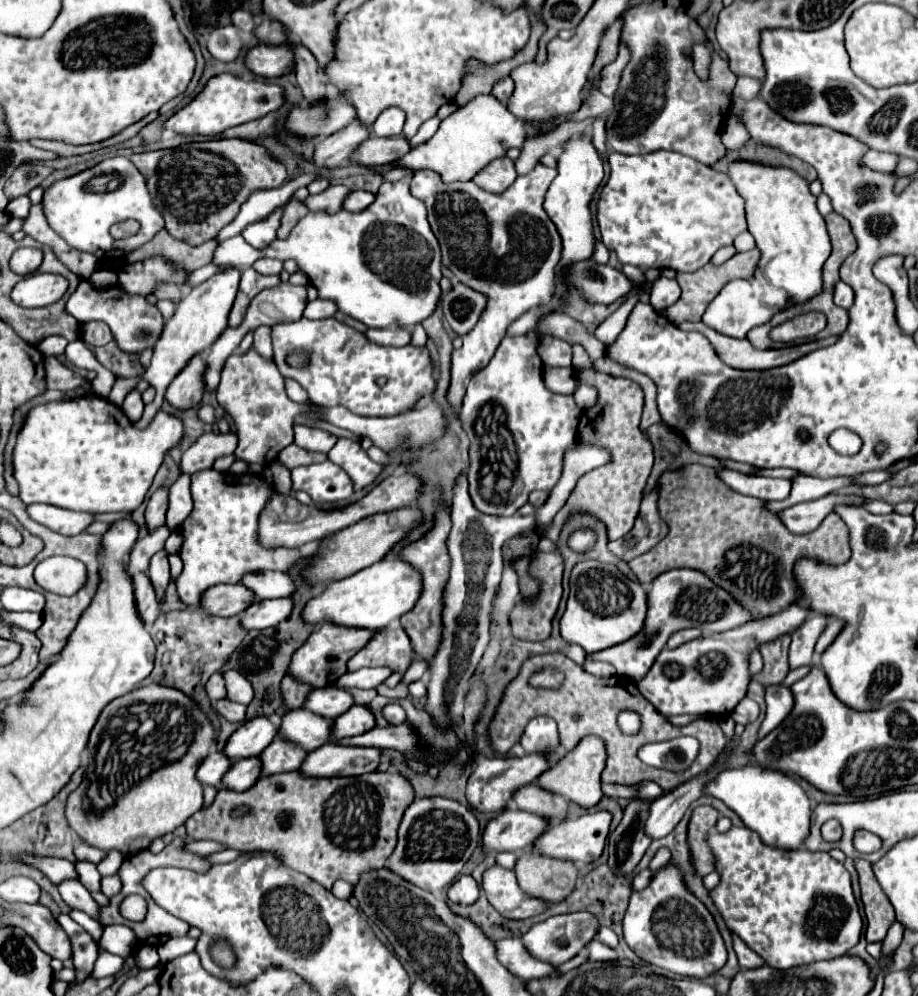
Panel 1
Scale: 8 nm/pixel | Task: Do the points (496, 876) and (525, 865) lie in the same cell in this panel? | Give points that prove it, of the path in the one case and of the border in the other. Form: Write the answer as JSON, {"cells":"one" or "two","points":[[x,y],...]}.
{"cells":"two","points":[[514,869],[519,885],[522,887],[522,890],[525,890],[529,895],[537,896],[538,898],[541,898],[542,900],[549,902],[551,905]]}

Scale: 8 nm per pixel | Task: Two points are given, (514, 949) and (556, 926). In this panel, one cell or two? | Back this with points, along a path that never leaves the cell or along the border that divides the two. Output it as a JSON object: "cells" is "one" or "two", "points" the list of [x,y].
{"cells":"two","points":[[521,938],[524,946],[533,957],[558,967]]}

